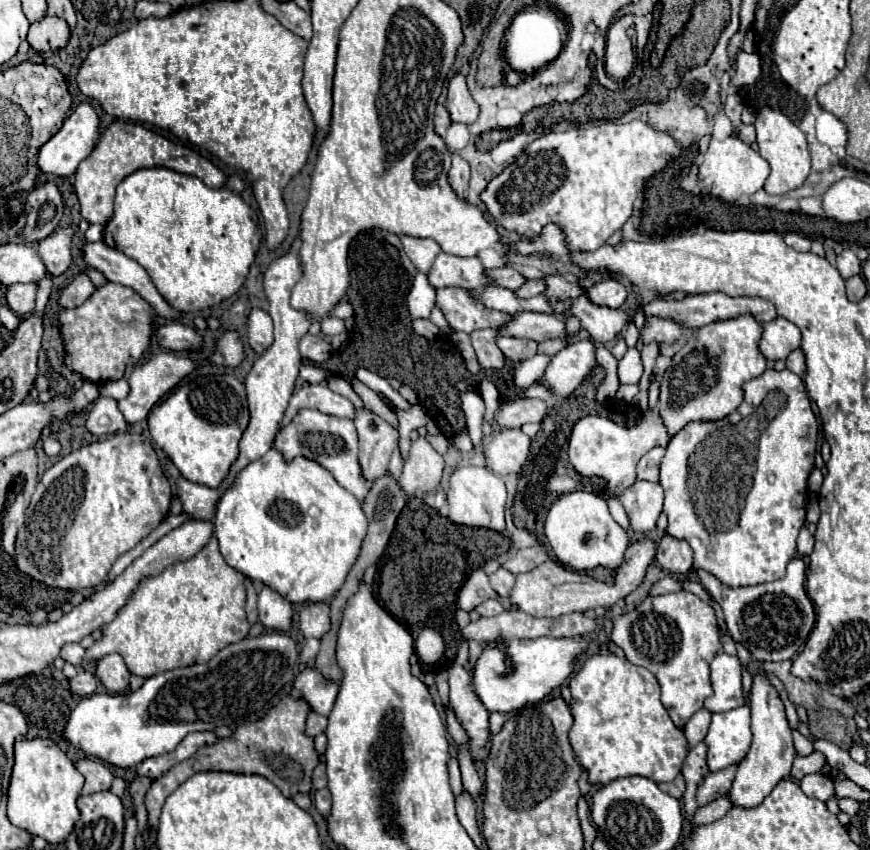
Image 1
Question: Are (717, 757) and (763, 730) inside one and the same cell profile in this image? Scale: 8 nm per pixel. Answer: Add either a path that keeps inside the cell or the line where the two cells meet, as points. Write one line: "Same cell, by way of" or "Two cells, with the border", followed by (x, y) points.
Two cells, with the border (737, 766), (744, 760), (744, 757), (746, 757), (746, 755), (748, 754), (753, 739), (753, 733), (751, 732), (751, 709), (748, 703)

